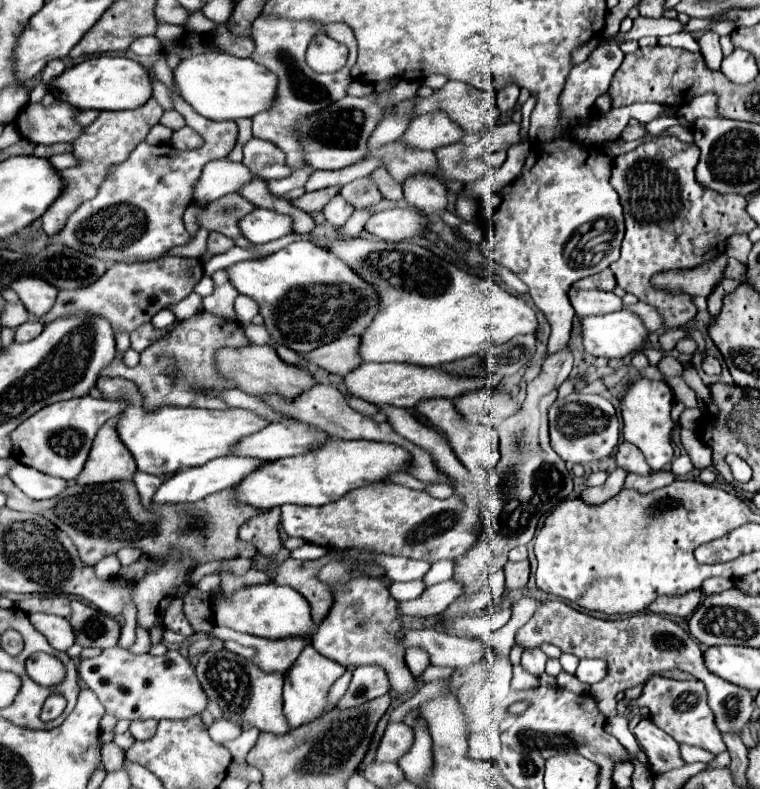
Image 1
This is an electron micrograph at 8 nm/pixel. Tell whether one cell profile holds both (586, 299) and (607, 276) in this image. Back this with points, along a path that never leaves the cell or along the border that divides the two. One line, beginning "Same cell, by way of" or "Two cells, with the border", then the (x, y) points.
Two cells, with the border (573, 287), (576, 287), (578, 290), (598, 289), (605, 291), (613, 291)

